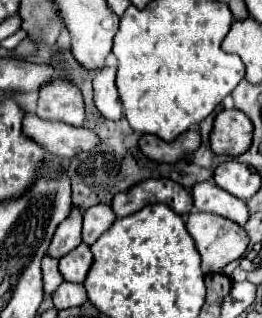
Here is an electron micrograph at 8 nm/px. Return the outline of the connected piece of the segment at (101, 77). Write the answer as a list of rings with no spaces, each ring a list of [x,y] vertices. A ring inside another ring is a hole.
[[[104,67],[94,77],[94,105],[102,113],[104,119],[118,121],[124,115],[124,107],[116,87],[116,69]]]

